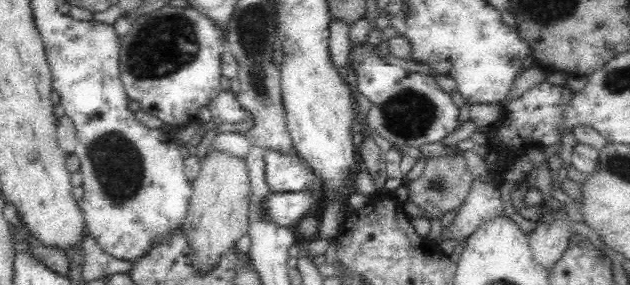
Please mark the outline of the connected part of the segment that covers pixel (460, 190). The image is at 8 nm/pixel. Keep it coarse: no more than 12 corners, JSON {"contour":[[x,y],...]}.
{"contour":[[459,152],[424,161],[407,203],[439,221],[459,210],[474,178]]}

